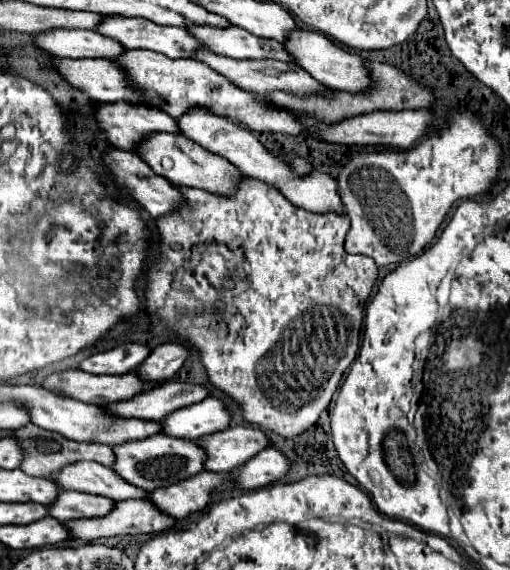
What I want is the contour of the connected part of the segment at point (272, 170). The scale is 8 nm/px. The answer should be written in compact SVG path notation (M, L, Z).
M195 107L187 113L183 113L183 117L177 117L175 121L179 121L179 135L183 135L183 137L195 141L197 145L203 145L203 149L227 159L241 173L255 177L259 181L265 181L269 185L275 185L297 207L303 207L313 213L325 213L325 211L343 213L343 203L337 193L337 181L333 177L319 173L319 171L313 171L307 177L297 177L295 173L291 173L291 169L287 169L287 165L283 165L283 161L277 161L249 129L241 129L241 125L237 125L235 121L231 121L223 115L211 113L211 109L207 109L207 107Z

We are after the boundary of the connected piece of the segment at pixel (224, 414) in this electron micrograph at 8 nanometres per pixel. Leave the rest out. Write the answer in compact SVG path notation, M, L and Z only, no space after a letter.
M205 397L199 403L179 409L163 419L163 429L167 429L169 437L195 441L203 435L217 433L229 427L229 411L215 397Z

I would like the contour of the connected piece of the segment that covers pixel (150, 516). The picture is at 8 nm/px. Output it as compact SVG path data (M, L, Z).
M127 499L115 503L115 509L107 513L107 517L91 517L91 519L75 519L75 521L65 521L67 531L71 533L69 539L83 539L83 541L93 541L99 537L113 537L113 535L139 535L139 533L161 533L167 531L175 525L175 519L169 515L163 515L159 509L155 509L149 501L143 499Z

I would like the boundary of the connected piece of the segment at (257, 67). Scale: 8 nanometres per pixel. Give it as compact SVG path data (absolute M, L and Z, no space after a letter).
M199 47L189 59L195 59L195 61L209 65L219 75L227 77L229 81L235 81L235 85L243 85L243 89L251 89L253 93L267 93L273 89L283 89L283 91L291 91L295 95L311 95L311 93L323 93L327 89L325 85L315 81L307 71L303 71L291 63L285 63L285 61L275 61L275 59L243 59L241 61L241 59L215 55L203 47Z

